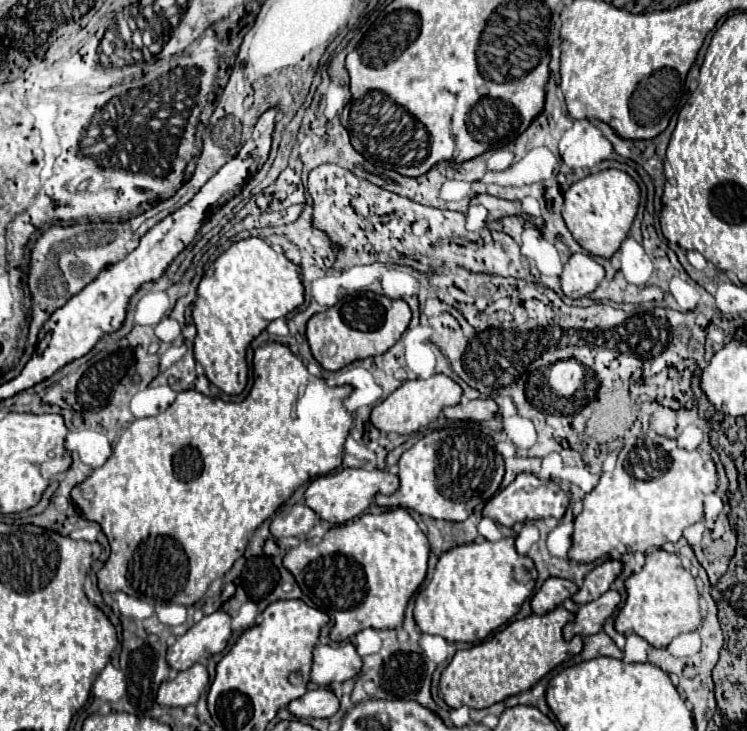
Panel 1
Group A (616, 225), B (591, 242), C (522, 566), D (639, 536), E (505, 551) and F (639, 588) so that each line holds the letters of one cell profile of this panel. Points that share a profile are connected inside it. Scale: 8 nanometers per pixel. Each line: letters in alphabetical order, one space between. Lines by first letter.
A B
C E
D
F

